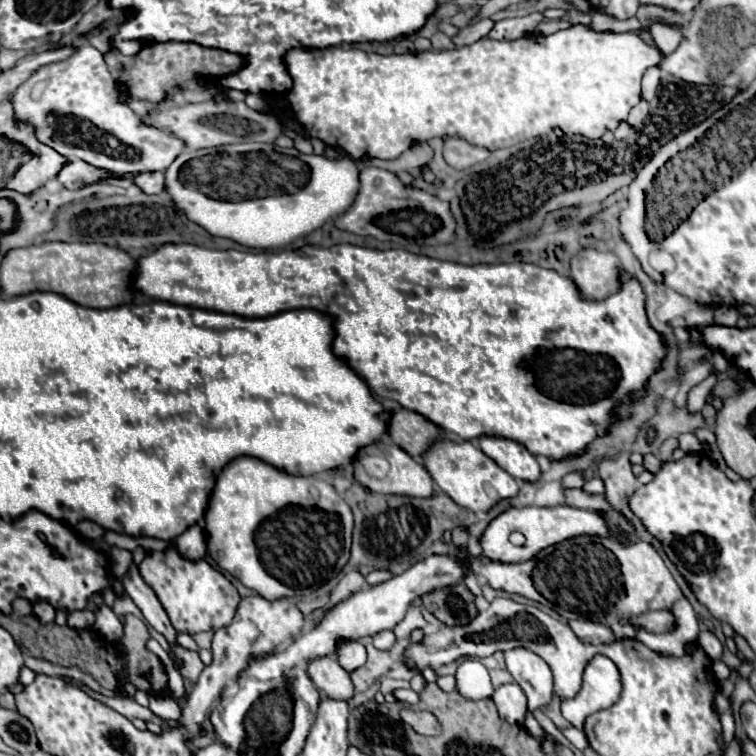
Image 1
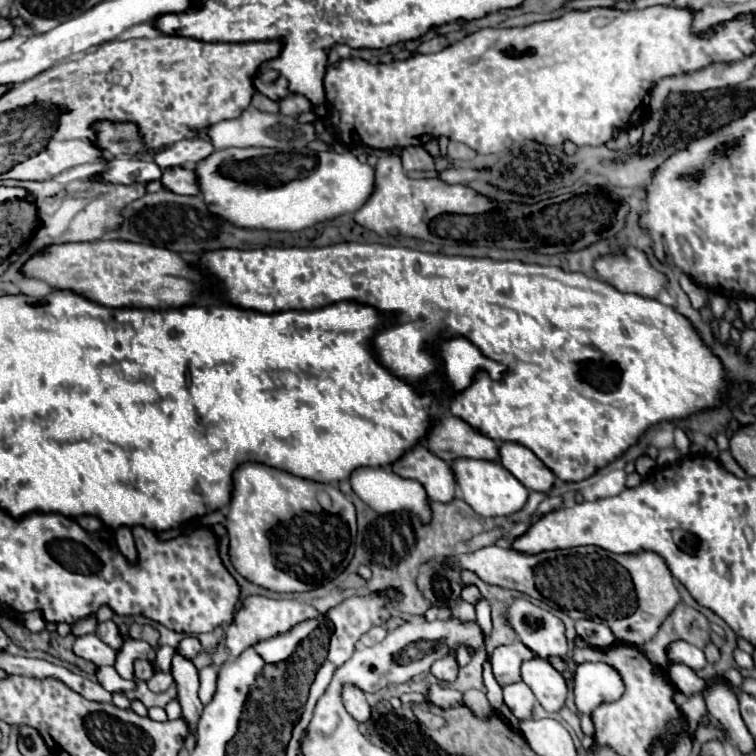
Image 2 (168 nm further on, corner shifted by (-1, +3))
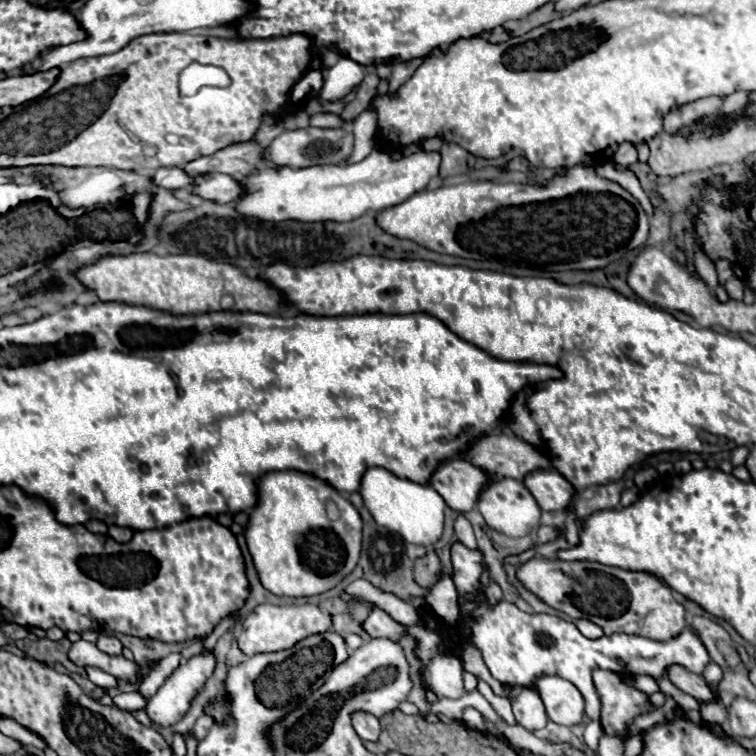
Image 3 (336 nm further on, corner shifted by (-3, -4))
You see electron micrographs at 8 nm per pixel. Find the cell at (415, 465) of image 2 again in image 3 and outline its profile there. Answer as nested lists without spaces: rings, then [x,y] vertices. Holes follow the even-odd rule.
[[[460,457],[444,461],[430,479],[430,485],[444,497],[446,505],[458,513],[472,511],[478,503],[480,491],[490,483],[490,475],[484,475],[480,467],[472,467],[468,459]]]

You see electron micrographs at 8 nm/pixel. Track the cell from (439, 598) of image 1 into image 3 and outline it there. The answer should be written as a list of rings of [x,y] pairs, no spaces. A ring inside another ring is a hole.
[[[428,549],[428,553],[420,559],[416,559],[416,563],[414,563],[414,579],[420,587],[434,585],[438,581],[440,573],[442,573],[442,565],[440,565],[438,555],[432,549]]]

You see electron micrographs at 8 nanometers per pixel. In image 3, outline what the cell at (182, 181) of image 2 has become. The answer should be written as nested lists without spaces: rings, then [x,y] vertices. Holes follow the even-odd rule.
[[[224,173],[198,175],[194,191],[204,199],[210,199],[216,203],[236,203],[244,195],[244,187],[240,185],[240,181]]]

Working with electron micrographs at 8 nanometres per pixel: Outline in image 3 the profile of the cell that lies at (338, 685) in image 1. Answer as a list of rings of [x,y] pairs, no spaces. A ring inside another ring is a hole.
[[[354,713],[352,725],[362,741],[376,741],[380,731],[382,731],[378,719],[374,715],[368,715],[368,713]]]

